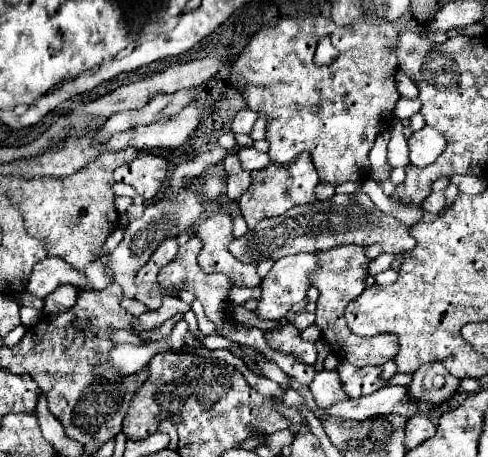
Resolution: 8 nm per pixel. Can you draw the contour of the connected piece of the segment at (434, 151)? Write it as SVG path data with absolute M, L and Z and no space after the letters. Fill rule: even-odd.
M425 125L425 129L415 131L407 139L407 143L409 143L409 159L417 167L431 165L447 147L445 137L441 137L441 133L437 129L427 127L427 125Z

